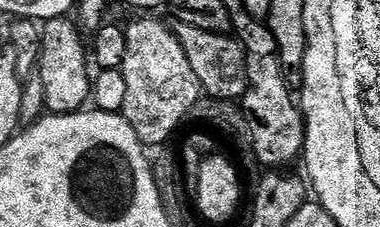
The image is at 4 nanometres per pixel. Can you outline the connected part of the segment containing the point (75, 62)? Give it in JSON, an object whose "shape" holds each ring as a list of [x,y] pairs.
{"shape":[[[67,16],[46,21],[43,29],[43,49],[39,52],[37,78],[43,84],[43,101],[48,113],[77,112],[93,96],[93,73],[87,65],[87,48],[83,45],[84,33],[80,25]]]}

